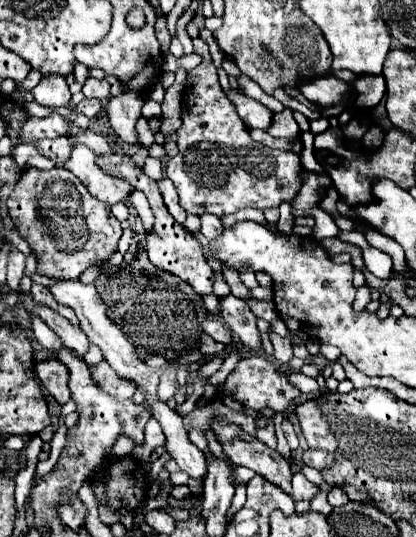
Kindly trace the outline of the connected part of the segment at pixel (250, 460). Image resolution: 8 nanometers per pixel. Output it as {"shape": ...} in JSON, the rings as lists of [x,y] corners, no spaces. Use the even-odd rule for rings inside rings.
{"shape":[[[211,422],[211,426],[217,434],[217,440],[223,446],[223,452],[237,466],[255,470],[267,482],[273,482],[285,494],[291,496],[293,472],[291,472],[287,460],[279,452],[267,448],[257,438],[249,438],[249,434],[239,434],[239,430],[235,430],[235,426],[215,426],[215,422]]]}

